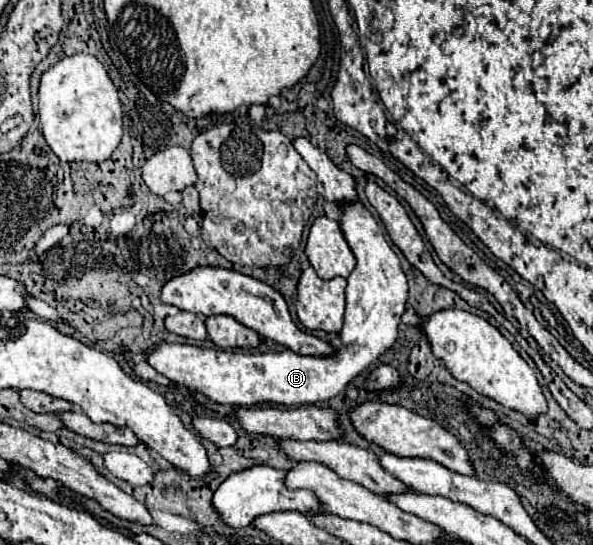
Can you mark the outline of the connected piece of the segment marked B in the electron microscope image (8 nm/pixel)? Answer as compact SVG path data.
M300 136L292 140L296 152L308 162L308 166L318 176L318 192L330 202L338 204L340 210L340 230L356 256L356 268L348 276L346 286L346 314L344 326L340 330L342 348L332 358L306 358L292 350L280 354L248 354L248 352L226 352L226 350L206 350L192 344L154 344L152 352L146 354L146 362L190 392L202 394L218 404L226 406L254 406L260 402L274 402L282 406L304 406L322 400L330 400L340 394L346 384L358 376L366 366L370 366L384 350L388 350L396 336L400 316L406 310L408 284L402 272L400 260L386 242L374 216L356 200L354 178L340 170L324 150L312 144L308 138Z

